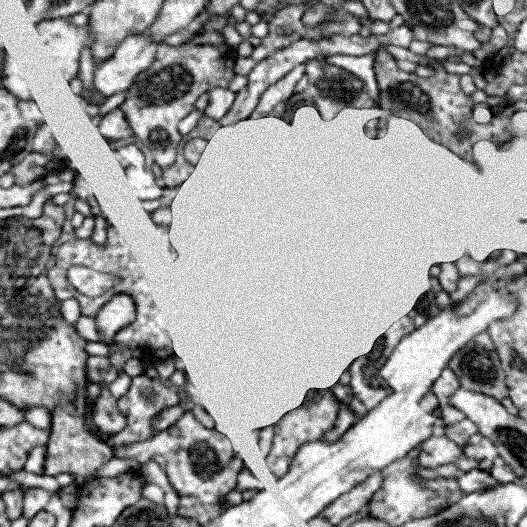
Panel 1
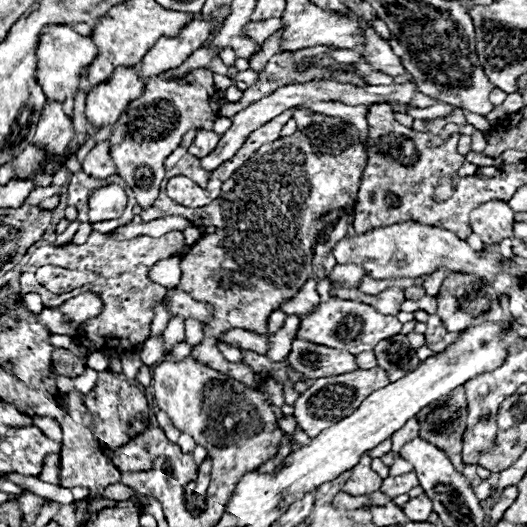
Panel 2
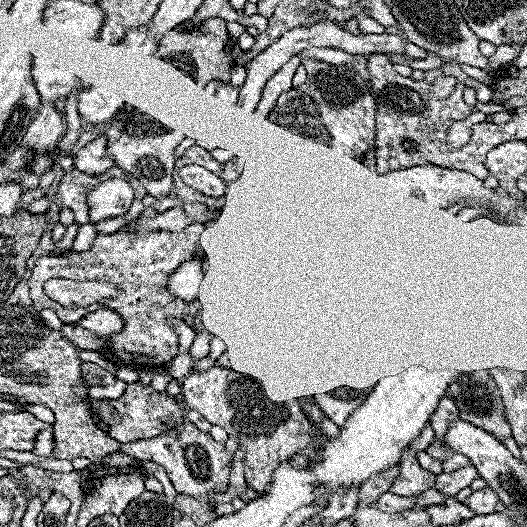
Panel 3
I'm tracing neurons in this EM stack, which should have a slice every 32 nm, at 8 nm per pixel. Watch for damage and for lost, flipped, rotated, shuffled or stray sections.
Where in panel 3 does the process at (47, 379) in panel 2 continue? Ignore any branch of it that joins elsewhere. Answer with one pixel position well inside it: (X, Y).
(20, 360)

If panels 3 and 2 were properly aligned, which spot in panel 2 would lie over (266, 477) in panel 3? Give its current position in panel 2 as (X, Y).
(230, 490)

